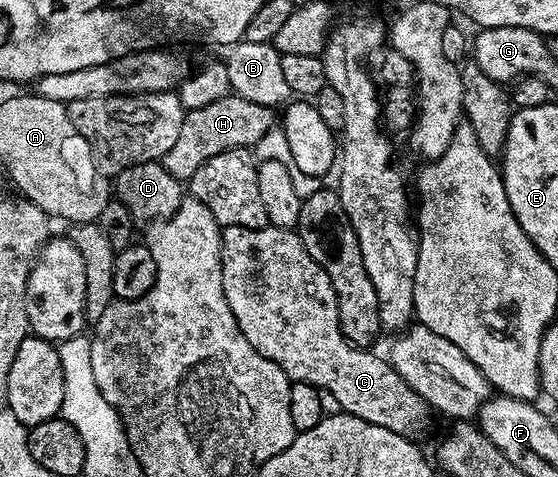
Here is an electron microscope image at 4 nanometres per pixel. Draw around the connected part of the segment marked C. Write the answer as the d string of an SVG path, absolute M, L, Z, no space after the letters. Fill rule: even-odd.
M270 225L261 229L222 228L221 277L225 301L229 301L229 309L233 309L233 317L241 333L245 333L245 341L249 341L261 357L269 357L288 379L307 382L331 394L340 412L361 417L361 421L369 421L369 425L381 425L381 429L389 429L406 439L422 440L422 435L431 427L431 406L395 372L384 356L382 359L374 355L374 350L354 347L343 336L333 285L325 269L309 257L298 230Z

